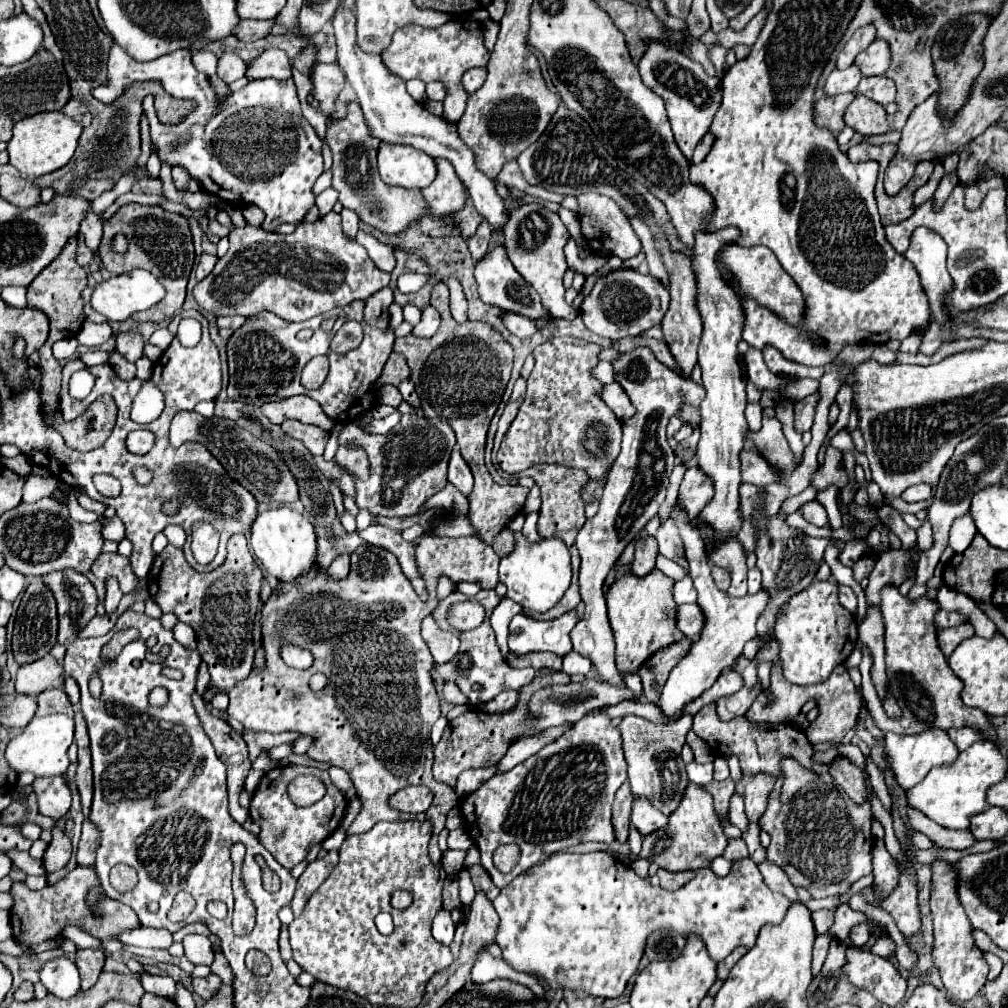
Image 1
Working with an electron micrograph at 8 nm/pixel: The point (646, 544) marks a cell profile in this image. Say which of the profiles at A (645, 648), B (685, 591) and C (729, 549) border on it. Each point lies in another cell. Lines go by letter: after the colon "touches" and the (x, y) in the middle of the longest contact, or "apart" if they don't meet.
A: touches (641, 576)
B: apart
C: apart

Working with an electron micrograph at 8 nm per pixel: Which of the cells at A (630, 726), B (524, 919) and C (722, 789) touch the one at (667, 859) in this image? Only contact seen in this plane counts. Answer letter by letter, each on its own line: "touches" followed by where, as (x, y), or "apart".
A: touches (681, 801)
B: touches (702, 868)
C: touches (713, 803)

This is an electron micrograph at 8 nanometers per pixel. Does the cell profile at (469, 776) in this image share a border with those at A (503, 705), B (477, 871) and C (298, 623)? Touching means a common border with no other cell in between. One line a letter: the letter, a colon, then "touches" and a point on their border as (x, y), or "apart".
A: apart
B: apart
C: touches (463, 771)

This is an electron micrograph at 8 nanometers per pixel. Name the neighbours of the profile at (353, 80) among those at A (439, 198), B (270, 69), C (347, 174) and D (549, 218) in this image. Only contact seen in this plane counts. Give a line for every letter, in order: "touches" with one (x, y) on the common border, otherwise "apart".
A: touches (455, 172)
B: apart
C: touches (365, 120)
D: touches (505, 223)

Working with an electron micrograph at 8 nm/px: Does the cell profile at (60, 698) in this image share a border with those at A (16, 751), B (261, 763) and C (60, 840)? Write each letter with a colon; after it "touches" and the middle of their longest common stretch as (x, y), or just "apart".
A: touches (54, 714)
B: apart
C: apart

